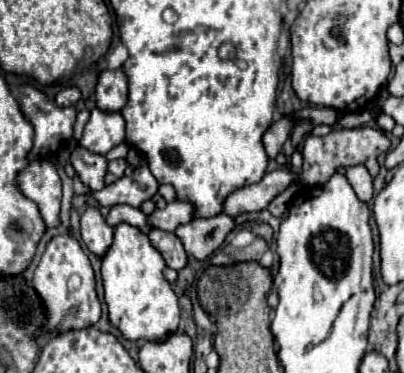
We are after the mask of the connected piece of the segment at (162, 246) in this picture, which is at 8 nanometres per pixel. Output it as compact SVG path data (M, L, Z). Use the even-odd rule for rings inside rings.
M152 229L152 231L148 233L148 237L150 237L152 245L162 253L162 257L164 257L164 261L166 261L166 265L168 265L170 269L180 271L182 267L186 267L188 255L186 255L186 251L184 251L182 241L180 241L174 233Z

